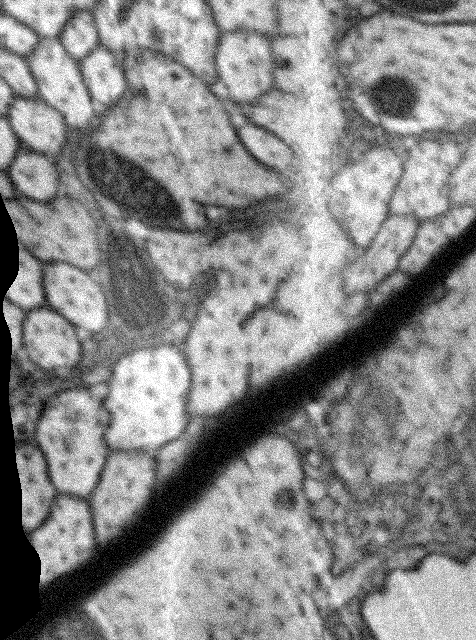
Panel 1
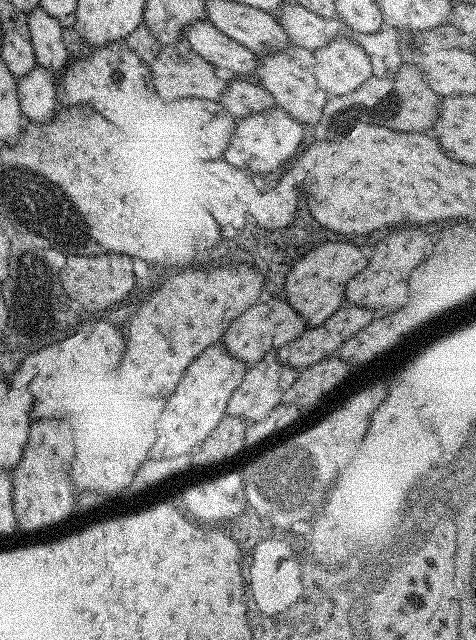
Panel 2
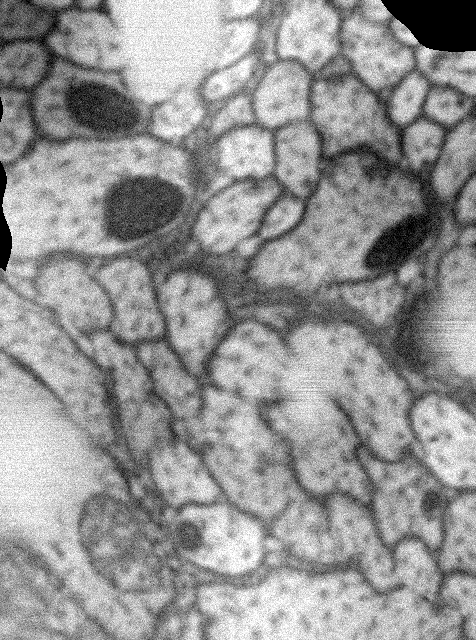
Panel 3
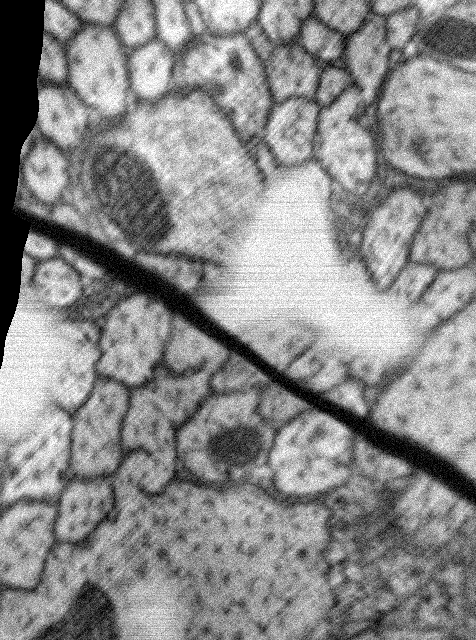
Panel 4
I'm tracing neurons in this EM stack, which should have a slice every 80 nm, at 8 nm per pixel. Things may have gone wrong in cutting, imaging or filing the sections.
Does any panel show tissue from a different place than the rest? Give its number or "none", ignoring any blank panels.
none

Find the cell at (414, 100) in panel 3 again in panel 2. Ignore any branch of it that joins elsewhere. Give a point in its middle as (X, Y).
(44, 31)

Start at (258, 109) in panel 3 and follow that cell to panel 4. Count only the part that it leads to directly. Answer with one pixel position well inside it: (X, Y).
(289, 71)

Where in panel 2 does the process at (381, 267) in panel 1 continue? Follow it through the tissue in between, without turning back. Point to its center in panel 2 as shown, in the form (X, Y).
(312, 345)

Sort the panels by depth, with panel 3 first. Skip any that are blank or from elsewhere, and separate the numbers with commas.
3, 1, 4, 2

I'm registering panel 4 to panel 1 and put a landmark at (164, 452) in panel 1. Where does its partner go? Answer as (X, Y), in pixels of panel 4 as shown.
(132, 399)

